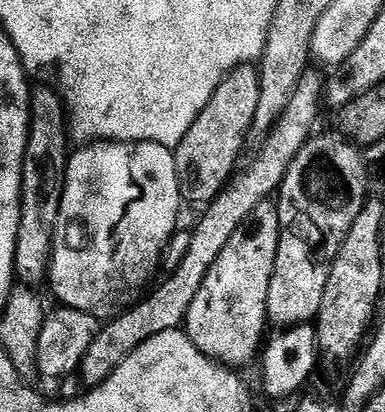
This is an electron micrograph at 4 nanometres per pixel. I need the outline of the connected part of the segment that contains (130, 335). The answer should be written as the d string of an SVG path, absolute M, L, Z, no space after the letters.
M305 76L294 91L286 111L282 111L282 115L276 121L276 126L263 138L261 145L264 146L261 147L260 154L253 159L252 166L240 178L237 176L224 192L219 193L216 200L205 208L208 210L205 211L204 218L197 223L196 229L191 230L192 238L190 249L186 251L186 259L182 259L177 269L171 270L169 277L172 278L162 282L156 290L153 288L135 305L111 318L105 324L108 326L105 329L103 326L97 332L94 343L90 343L78 370L78 378L80 377L85 390L98 388L136 348L146 343L146 339L154 339L154 335L162 335L162 331L183 326L186 311L190 311L190 303L194 303L194 295L198 295L198 287L202 287L202 279L206 279L210 267L214 267L214 259L222 255L222 247L230 243L230 235L238 231L246 215L250 215L250 211L254 211L258 203L269 200L279 190L294 155L308 142L309 137L313 136L317 128L316 115L319 109L322 109L321 97L321 78Z

